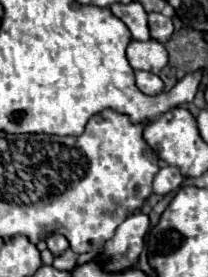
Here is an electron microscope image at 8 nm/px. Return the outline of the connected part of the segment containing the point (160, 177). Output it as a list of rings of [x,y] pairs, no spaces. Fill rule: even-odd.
[[[162,165],[154,177],[154,193],[166,195],[166,193],[178,189],[182,185],[182,181],[184,181],[184,177],[180,175],[180,171],[176,167]]]

